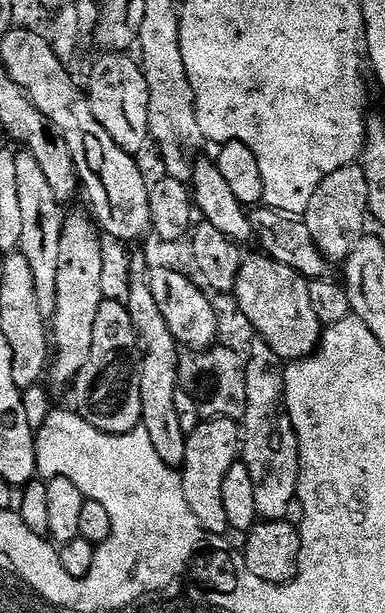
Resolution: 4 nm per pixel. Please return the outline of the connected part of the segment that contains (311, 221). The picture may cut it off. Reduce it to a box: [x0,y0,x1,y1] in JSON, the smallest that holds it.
[305,166,369,265]

